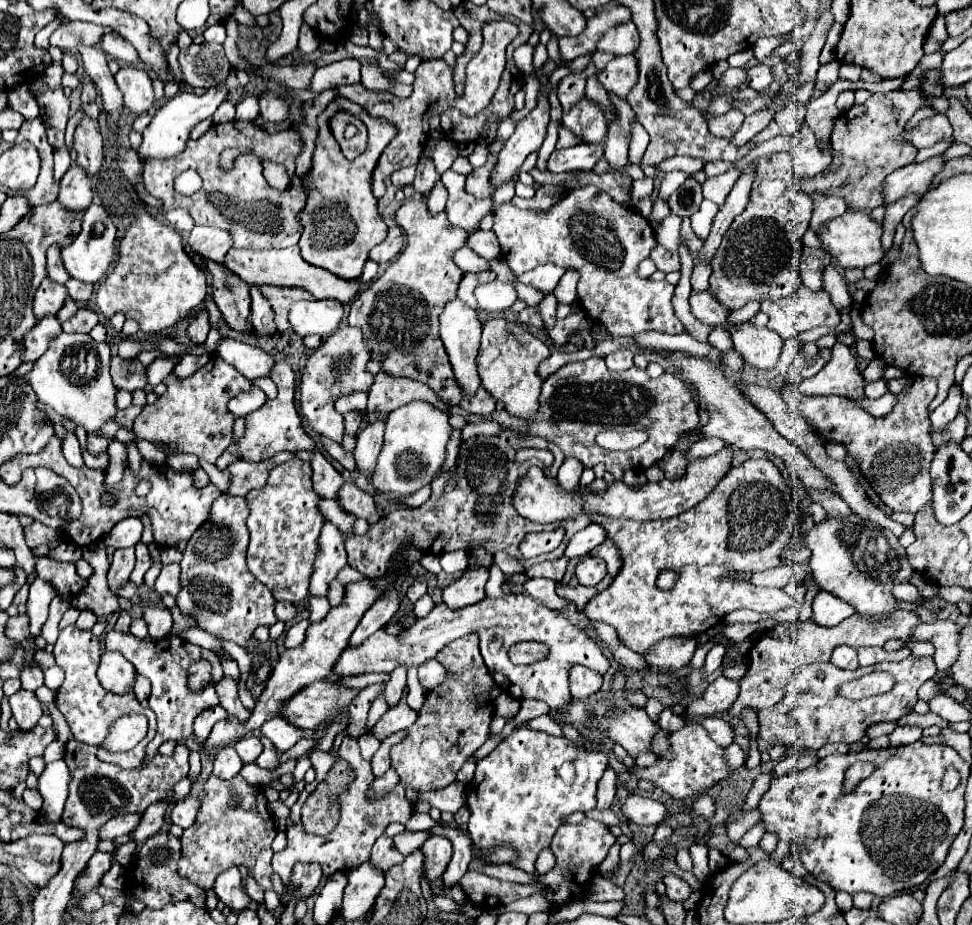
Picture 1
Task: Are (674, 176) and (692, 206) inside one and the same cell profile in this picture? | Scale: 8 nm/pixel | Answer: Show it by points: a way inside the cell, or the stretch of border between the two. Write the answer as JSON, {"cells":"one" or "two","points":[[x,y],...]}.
{"cells":"two","points":[[667,200],[675,191],[677,191],[677,189],[689,177]]}

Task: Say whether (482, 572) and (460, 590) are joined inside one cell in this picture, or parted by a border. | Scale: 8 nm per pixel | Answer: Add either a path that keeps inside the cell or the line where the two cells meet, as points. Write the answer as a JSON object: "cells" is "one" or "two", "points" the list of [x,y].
{"cells":"one","points":[[472,584]]}

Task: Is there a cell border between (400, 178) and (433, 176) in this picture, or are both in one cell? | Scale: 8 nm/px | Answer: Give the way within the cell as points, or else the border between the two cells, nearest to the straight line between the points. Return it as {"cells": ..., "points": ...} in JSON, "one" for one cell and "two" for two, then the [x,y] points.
{"cells":"two","points":[[413,184],[416,175],[415,164]]}

